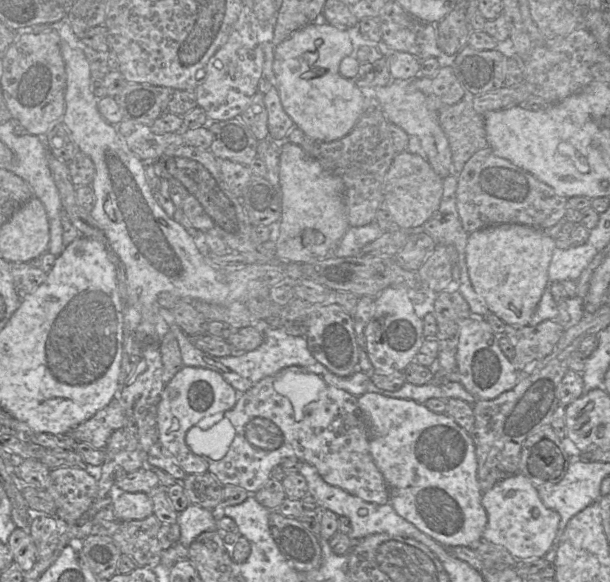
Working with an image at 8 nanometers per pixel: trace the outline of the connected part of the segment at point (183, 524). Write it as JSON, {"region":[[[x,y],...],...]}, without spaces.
{"region":[[[192,503],[178,513],[177,522],[181,530],[179,542],[187,548],[201,533],[218,530],[212,510]]]}

